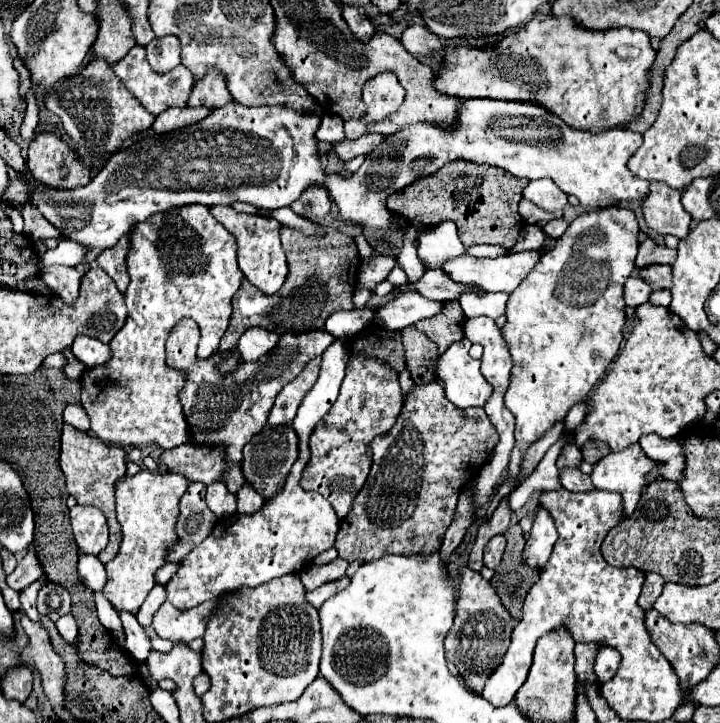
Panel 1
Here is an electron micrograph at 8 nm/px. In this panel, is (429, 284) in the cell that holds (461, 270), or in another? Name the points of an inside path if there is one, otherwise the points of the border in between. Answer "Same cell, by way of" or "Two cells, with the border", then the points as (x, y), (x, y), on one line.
Two cells, with the border (440, 269), (446, 275), (451, 276), (456, 283), (479, 287), (485, 292)

